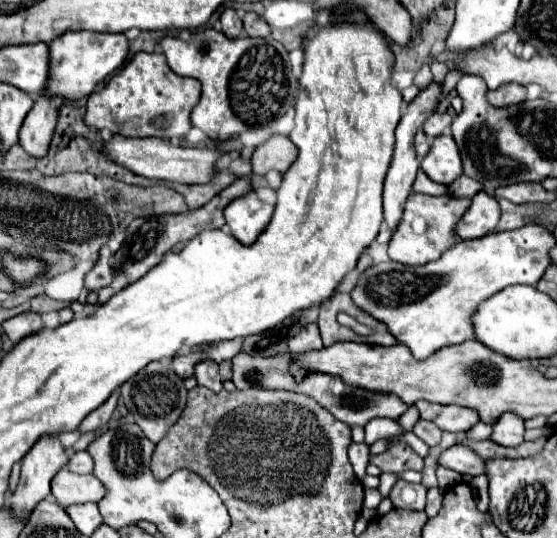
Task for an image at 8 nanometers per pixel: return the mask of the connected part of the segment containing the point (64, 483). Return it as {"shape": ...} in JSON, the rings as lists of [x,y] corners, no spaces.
{"shape":[[[61,470],[51,482],[53,496],[57,504],[63,508],[85,502],[99,502],[105,496],[105,486],[93,474],[73,474],[69,470]]]}

